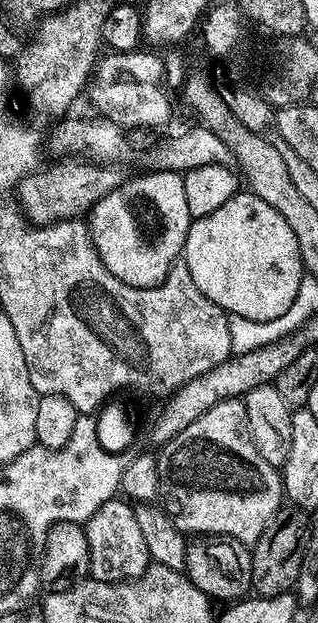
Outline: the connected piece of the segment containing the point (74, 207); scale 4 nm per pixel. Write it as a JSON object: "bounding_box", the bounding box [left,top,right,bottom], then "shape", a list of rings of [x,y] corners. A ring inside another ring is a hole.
{"bounding_box":[18,157,122,227],"shape":[[[68,157],[56,162],[60,163],[35,170],[18,184],[18,207],[29,224],[48,227],[51,223],[87,216],[92,206],[102,201],[102,197],[106,197],[106,193],[110,193],[122,181],[122,175],[119,175],[112,165],[85,161],[80,157]]]}

